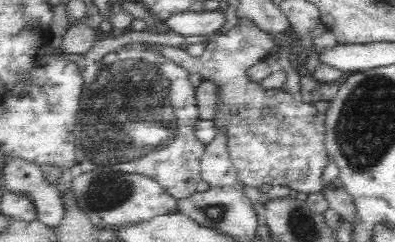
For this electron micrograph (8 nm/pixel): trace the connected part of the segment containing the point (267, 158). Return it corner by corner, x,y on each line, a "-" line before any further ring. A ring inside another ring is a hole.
238,16
236,25
226,34
212,37
200,57
192,57
187,49
142,43
160,53
170,62
178,63
190,74
198,72
203,80
219,84
219,103
215,126
223,126
227,132
227,151
237,172
239,184
256,186
271,184
288,186
291,190
308,195
321,194
322,172
330,162
325,147
325,114
318,112
313,103
304,103
302,94
288,94
282,89
265,90
257,82
246,77
246,70
264,61
272,48
271,36
258,26

